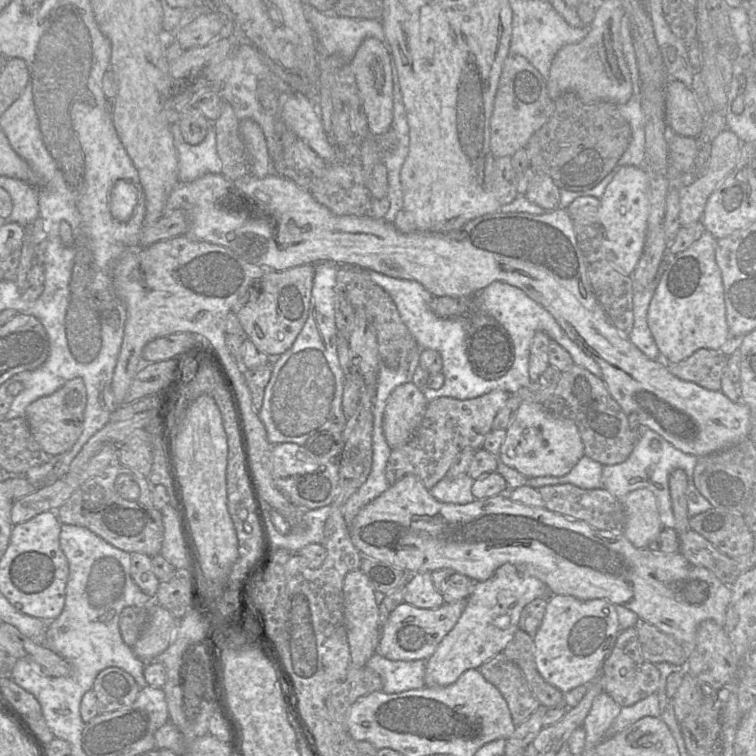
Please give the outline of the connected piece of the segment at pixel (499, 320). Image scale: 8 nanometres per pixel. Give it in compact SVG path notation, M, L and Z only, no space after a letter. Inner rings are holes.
M495 281L469 297L423 295L422 300L420 313L415 316L415 321L408 321L407 326L421 350L436 350L442 357L442 387L422 389L429 401L442 397L473 399L494 390L512 394L529 385L531 343L540 331L567 350L574 365L600 377L599 366L582 360L579 349L553 316L517 287Z

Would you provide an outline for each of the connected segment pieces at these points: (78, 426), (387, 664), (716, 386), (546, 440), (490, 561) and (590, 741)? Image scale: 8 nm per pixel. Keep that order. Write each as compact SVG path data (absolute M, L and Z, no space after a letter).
M74 378L54 393L30 403L25 410L32 434L41 448L50 456L71 450L83 431L84 412L87 405L87 391L81 378Z
M375 653L366 666L382 678L382 692L394 694L425 687L425 661L393 661Z
M701 349L667 367L681 380L696 383L711 391L720 391L727 359L728 355L720 349Z
M520 402L506 428L506 436L497 456L500 463L531 478L565 476L585 454L579 430L573 421L553 414L541 403Z
M407 475L389 486L380 496L365 505L352 521L349 530L351 540L363 557L384 561L404 569L410 574L424 572L434 572L441 569L452 569L465 575L474 581L485 581L491 578L496 570L504 564L513 564L521 572L541 580L549 590L550 594L573 596L580 600L604 599L613 605L623 606L635 614L640 620L648 622L657 627L662 632L673 636L680 644L689 649L689 654L693 650L693 640L697 632L697 627L702 621L712 619L719 625L724 626L727 610L731 601L732 592L730 586L722 583L710 570L691 564L680 553L666 554L649 549L635 547L622 532L603 531L593 528L588 523L568 518L558 513L552 512L545 507L532 507L512 501L507 495L497 495L491 498L475 500L464 505L447 504L436 500L429 492L421 480L414 475Z
M601 693L592 702L582 728L585 730L584 752L589 752L604 741L606 732L621 711L621 706L606 693Z

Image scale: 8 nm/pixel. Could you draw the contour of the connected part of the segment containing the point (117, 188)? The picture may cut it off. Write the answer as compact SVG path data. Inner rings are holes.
M117 180L110 193L110 211L114 219L125 222L131 219L143 199L138 182Z

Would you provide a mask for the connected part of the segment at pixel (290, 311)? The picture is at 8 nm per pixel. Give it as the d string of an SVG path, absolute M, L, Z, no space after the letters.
M314 264L281 271L265 270L260 295L237 313L245 338L259 351L278 357L291 348L309 316L314 275Z

